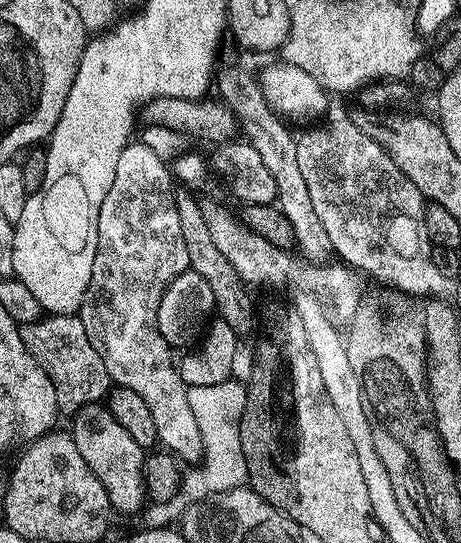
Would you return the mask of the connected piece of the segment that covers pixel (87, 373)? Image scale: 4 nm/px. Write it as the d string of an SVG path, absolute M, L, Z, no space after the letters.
M47 314L31 324L22 325L19 333L25 342L25 350L29 350L45 374L49 374L57 390L60 413L74 414L89 404L100 403L108 395L113 384L111 375L105 370L105 362L98 348L89 342L89 334L85 334L85 326L79 321L78 315Z

